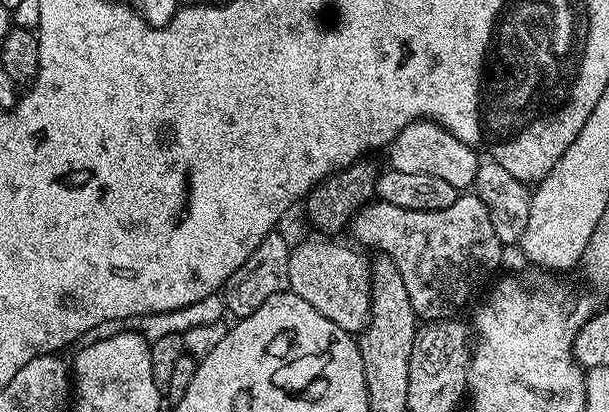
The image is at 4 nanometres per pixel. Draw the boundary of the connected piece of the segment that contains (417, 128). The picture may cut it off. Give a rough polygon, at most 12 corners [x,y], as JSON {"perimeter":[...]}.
{"perimeter":[[430,119],[391,141],[390,168],[474,186],[480,154]]}

